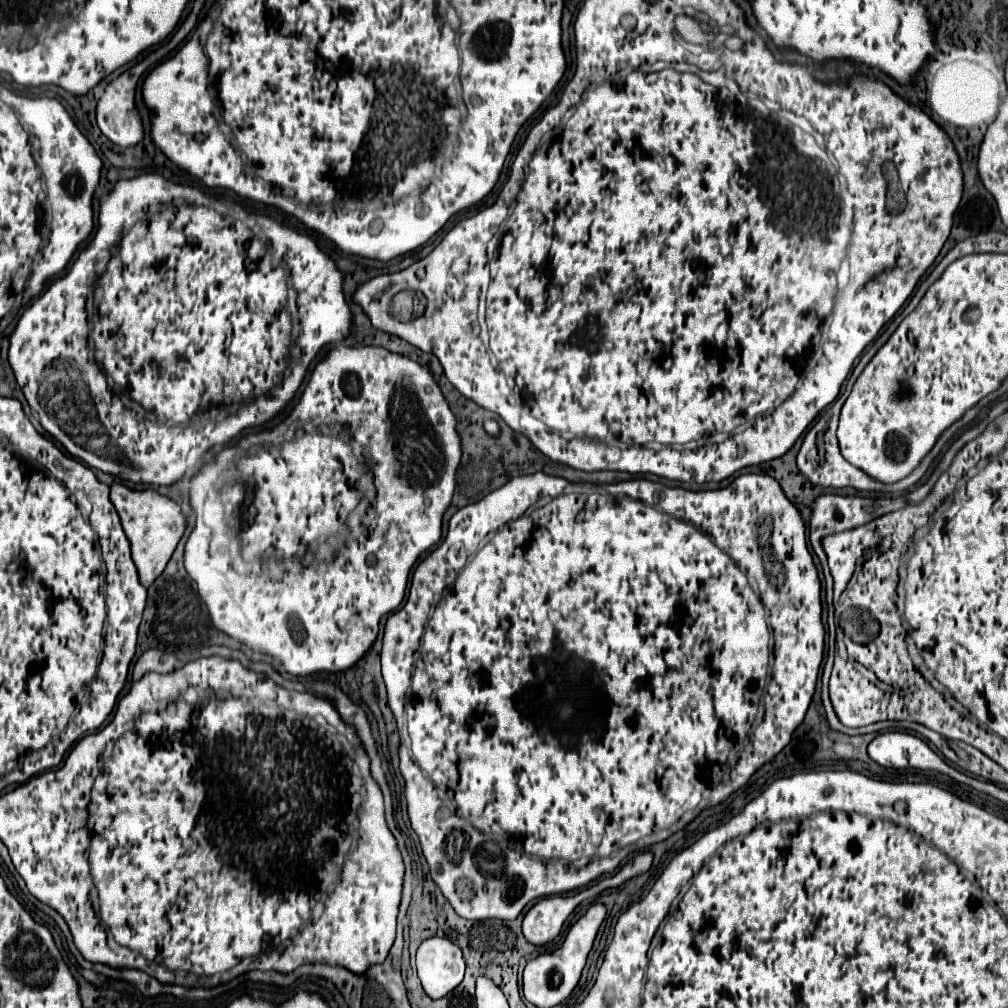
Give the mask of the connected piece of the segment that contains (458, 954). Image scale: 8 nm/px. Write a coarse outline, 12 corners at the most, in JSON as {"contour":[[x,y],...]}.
{"contour":[[428,938],[416,954],[424,992],[444,998],[464,978],[462,950]]}

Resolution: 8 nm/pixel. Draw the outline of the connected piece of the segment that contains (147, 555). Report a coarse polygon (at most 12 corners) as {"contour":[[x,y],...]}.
{"contour":[[110,492],[140,582],[166,568],[188,526],[174,500]]}

